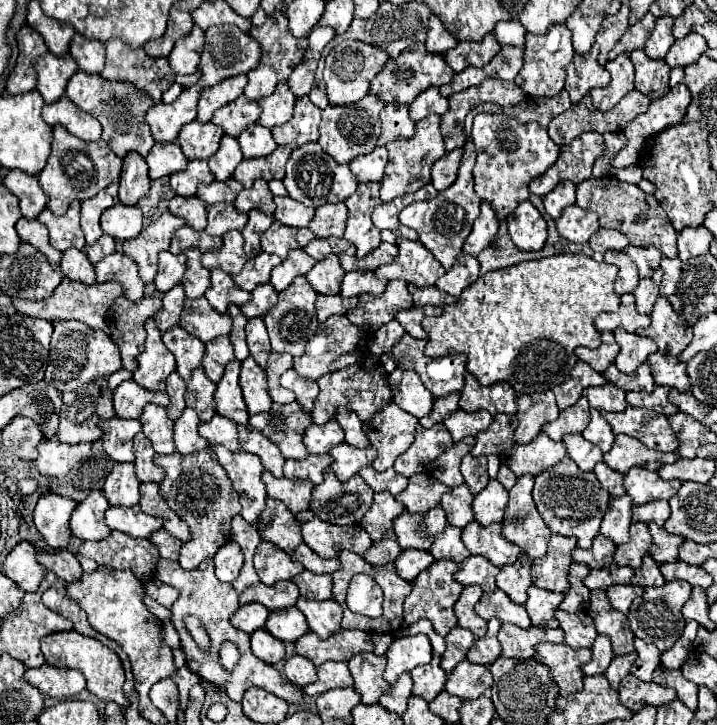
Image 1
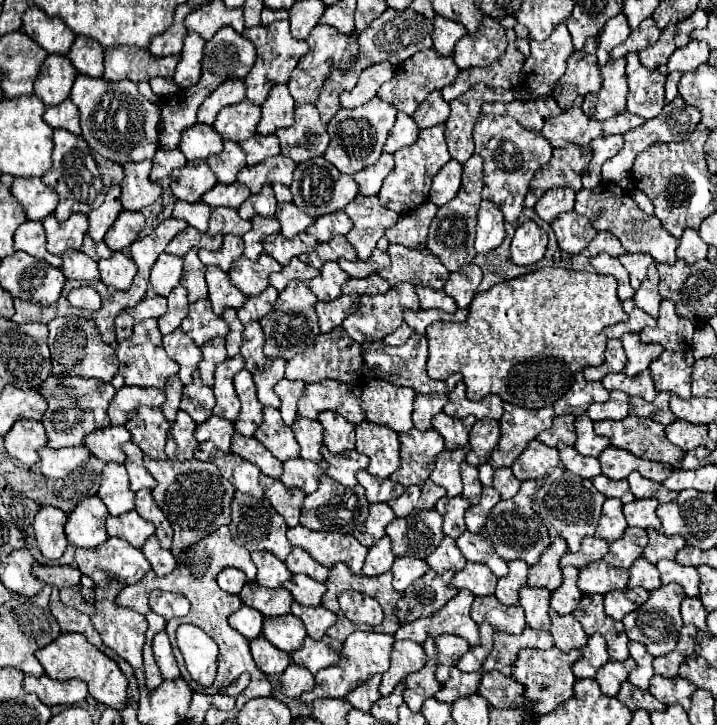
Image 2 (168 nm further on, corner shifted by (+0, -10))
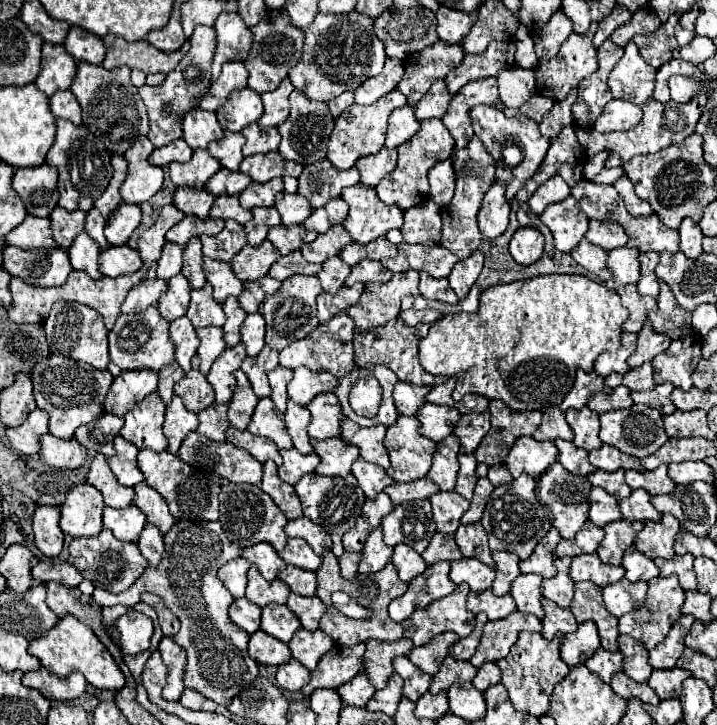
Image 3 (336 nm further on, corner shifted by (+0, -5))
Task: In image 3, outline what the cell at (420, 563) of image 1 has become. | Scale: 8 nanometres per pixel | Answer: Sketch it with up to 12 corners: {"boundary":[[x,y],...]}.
{"boundary":[[410,545],[394,547],[392,563],[404,583],[426,569],[426,561]]}

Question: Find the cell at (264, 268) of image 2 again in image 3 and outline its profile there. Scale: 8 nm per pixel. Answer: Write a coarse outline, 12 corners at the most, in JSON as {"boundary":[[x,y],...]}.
{"boundary":[[266,239],[230,261],[240,281],[268,275],[280,251]]}

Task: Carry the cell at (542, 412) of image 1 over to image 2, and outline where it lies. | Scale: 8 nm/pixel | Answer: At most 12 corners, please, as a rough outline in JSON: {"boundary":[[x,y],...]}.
{"boundary":[[504,404],[502,440],[492,468],[512,466],[542,430],[552,428],[552,408]]}

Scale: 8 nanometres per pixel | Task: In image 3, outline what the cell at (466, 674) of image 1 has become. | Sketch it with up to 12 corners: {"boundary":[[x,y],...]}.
{"boundary":[[452,659],[442,661],[432,677],[430,691],[446,691],[452,683],[472,681],[474,665]]}

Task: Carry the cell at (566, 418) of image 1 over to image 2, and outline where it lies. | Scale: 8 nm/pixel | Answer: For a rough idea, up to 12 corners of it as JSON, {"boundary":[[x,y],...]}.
{"boundary":[[556,416],[538,440],[546,446],[574,444],[576,416]]}

